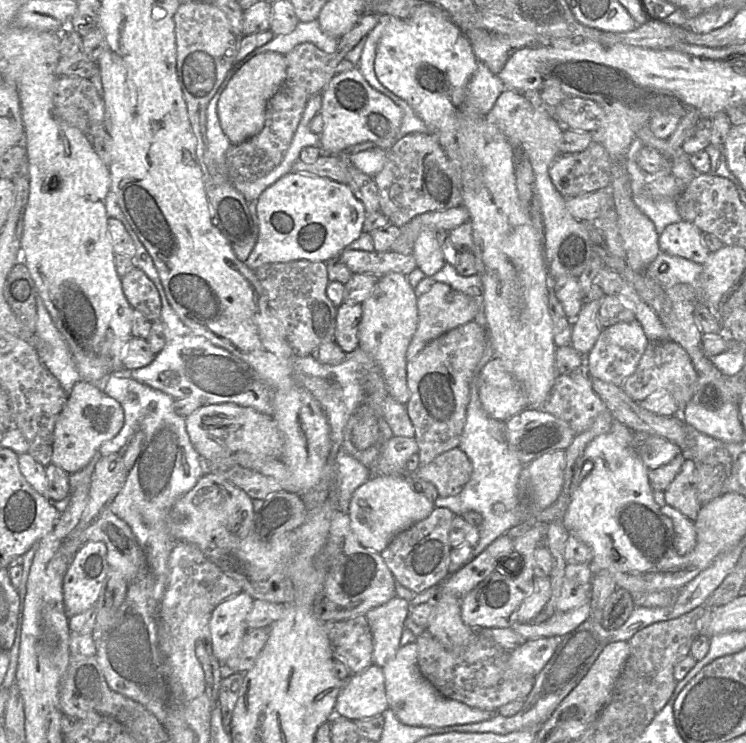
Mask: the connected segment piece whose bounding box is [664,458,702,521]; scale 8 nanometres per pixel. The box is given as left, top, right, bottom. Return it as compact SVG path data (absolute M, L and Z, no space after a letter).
M686 458L676 477L664 490L666 504L679 510L692 521L697 518L702 507L697 499L695 471L696 463Z

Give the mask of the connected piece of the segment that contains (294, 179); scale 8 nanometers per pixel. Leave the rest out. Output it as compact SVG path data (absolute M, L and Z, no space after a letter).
M290 172L265 189L257 201L258 238L246 265L251 270L276 262L310 260L326 262L337 257L363 231L366 218L364 204L346 183L336 182L311 172Z

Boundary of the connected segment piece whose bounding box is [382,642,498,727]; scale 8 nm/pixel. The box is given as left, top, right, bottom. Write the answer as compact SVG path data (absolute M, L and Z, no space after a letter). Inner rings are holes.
M411 642L400 646L395 656L382 669L388 709L391 709L403 724L409 726L446 727L481 722L498 714L497 711L472 708L464 703L442 696L423 677L418 668L416 643Z

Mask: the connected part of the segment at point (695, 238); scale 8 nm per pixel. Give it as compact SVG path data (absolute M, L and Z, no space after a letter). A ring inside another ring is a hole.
M686 220L668 225L659 235L660 251L704 264L710 250L702 239L702 231Z

